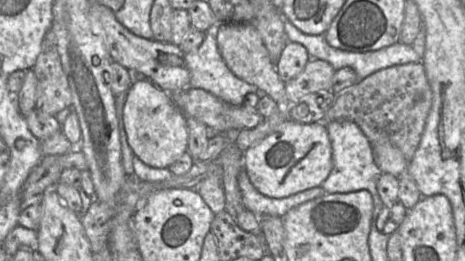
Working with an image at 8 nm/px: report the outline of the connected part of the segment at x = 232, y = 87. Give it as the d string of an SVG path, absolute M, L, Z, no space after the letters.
M218 24L208 29L200 47L185 54L190 70L190 86L204 89L225 102L242 105L248 93L260 90L236 77L227 67L218 51L217 29Z

